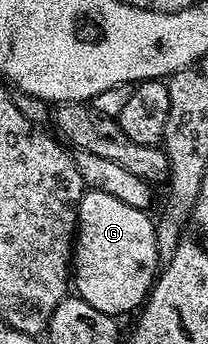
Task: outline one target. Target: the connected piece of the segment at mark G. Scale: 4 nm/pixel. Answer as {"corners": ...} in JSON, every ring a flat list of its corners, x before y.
{"corners":[[86,189,81,195,81,202,77,205,77,229,75,231,75,249,73,251,73,261,71,263,71,282,75,287,76,297,87,300,87,304,91,304,91,308,99,308,99,312,111,314,114,316,122,316,128,310,136,311,138,307,144,303,149,297,150,291,153,289,155,279,159,274,159,263,157,260,157,228,154,219,148,218,149,214,139,208,133,208,130,204,125,204,122,200,117,200,115,196,109,195,107,192]]}

